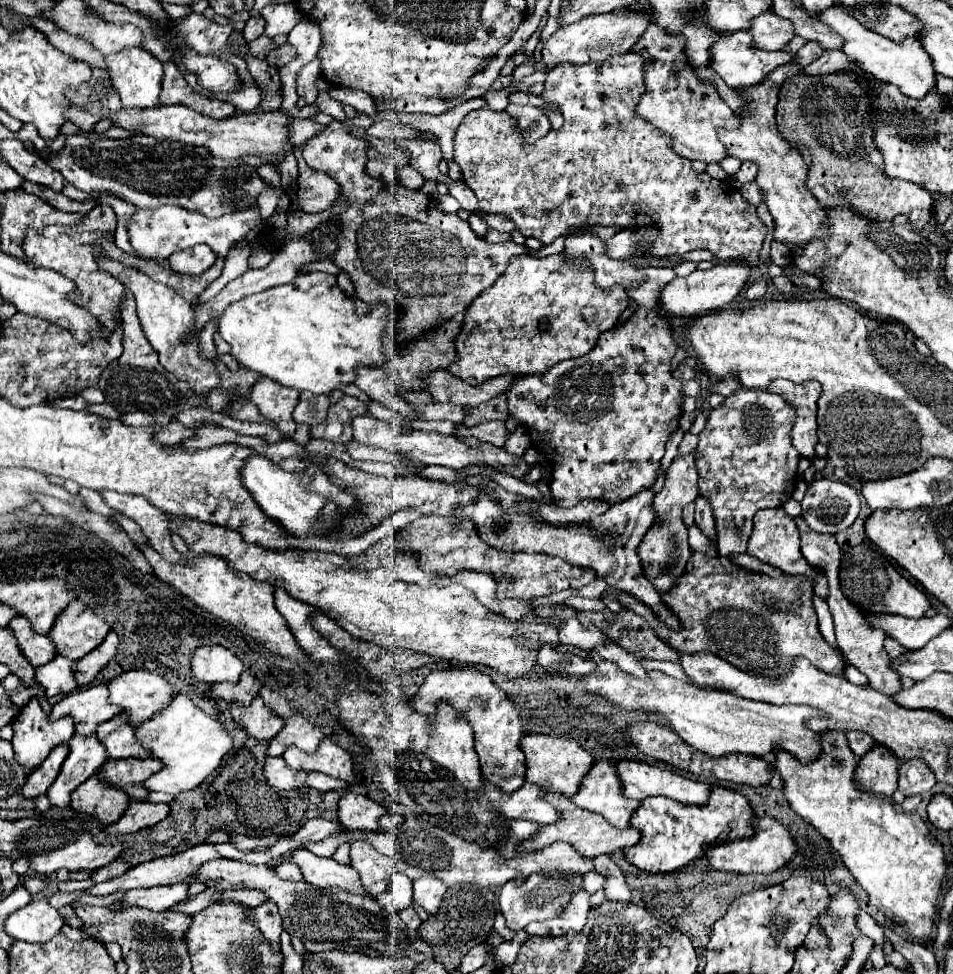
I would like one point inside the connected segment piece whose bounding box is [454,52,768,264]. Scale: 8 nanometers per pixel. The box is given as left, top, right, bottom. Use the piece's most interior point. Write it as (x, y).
(605, 165)

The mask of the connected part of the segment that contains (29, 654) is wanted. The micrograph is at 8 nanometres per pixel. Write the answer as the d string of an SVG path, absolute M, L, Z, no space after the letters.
M14 616L10 620L10 626L14 630L14 636L18 638L18 646L22 646L22 654L26 654L26 660L38 668L42 664L48 664L56 656L56 648L48 636L40 636L32 630L30 622L22 616Z

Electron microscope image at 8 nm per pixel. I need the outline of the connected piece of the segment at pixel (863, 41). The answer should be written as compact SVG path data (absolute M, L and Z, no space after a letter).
M832 6L830 10L822 12L818 20L822 20L826 26L830 26L834 32L838 32L844 38L842 52L850 60L854 60L864 72L872 74L876 80L898 86L900 92L906 94L908 98L922 100L936 86L936 72L932 66L932 58L916 38L908 38L902 44L896 44L890 38L884 38L860 26L860 22L852 14L848 14L848 10L842 6Z

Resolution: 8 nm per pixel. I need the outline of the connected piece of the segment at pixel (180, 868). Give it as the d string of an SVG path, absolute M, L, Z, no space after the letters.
M200 844L200 846L194 846L194 848L188 848L186 852L182 854L174 854L174 856L164 856L164 858L154 858L154 860L148 860L148 862L142 862L134 868L130 868L126 874L114 878L114 880L108 880L108 882L102 882L102 884L94 884L92 888L88 888L86 892L92 894L92 896L108 896L108 894L114 894L114 892L126 892L130 888L150 888L150 886L158 886L158 884L174 884L174 882L186 882L198 866L210 862L210 860L218 860L220 854L216 852L214 844Z

